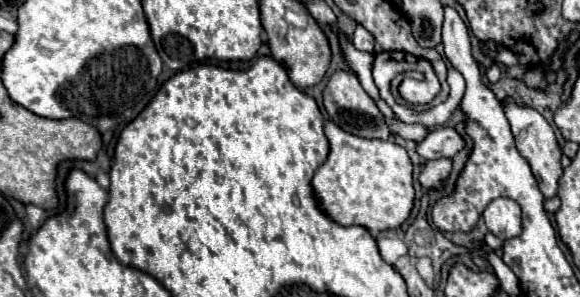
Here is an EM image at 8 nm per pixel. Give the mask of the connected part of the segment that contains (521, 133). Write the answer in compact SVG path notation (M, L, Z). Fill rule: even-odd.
M511 99L505 105L505 115L507 115L509 123L511 123L511 131L515 135L517 149L529 161L543 197L545 199L555 197L557 191L559 191L559 177L563 173L563 167L561 167L561 147L557 145L557 139L555 139L555 133L553 133L551 125L537 111L529 109L529 107L519 107Z

